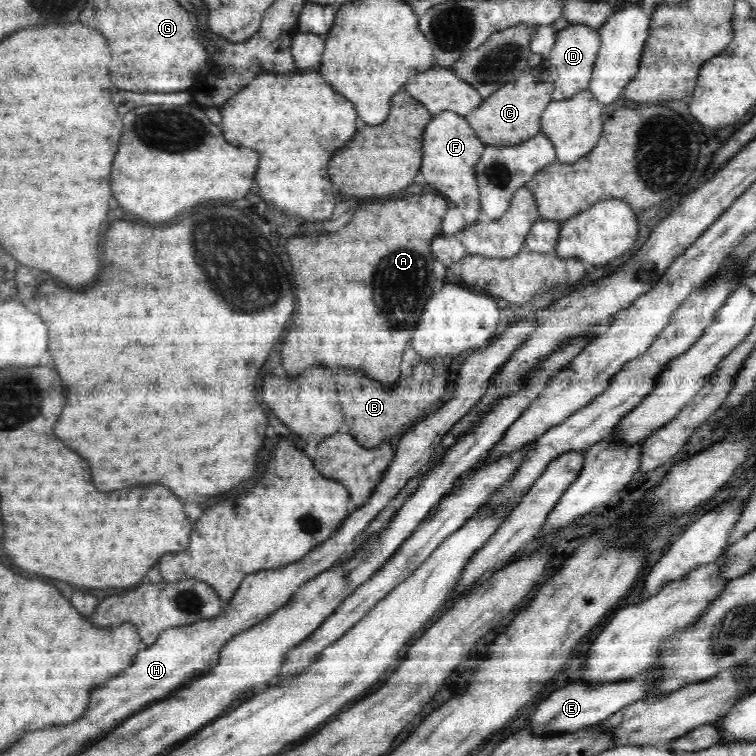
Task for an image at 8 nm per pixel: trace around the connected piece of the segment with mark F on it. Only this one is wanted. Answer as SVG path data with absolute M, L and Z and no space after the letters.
M446 110L434 115L423 130L422 176L430 184L426 188L446 195L446 200L463 211L468 223L476 223L481 213L481 196L475 177L475 164L484 148L482 141L465 117Z

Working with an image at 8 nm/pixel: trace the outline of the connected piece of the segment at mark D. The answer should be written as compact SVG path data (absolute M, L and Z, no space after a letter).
M576 23L560 30L556 44L552 47L547 60L549 64L546 76L552 82L552 101L556 99L566 99L578 91L589 90L592 72L594 72L594 62L598 58L599 32L592 29L590 25Z

